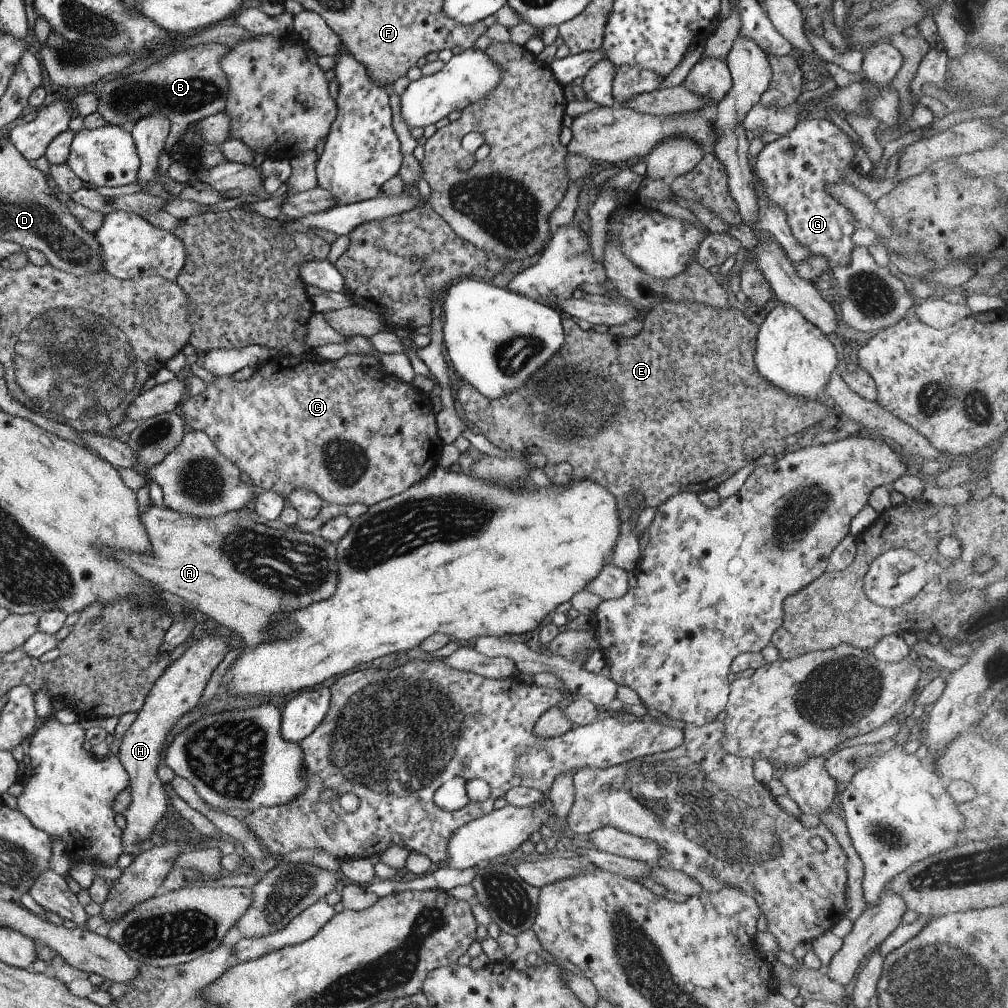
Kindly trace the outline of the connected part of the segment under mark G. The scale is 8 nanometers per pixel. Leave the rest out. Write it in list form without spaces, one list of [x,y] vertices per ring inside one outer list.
[[[807,117],[804,121],[799,121],[787,134],[765,144],[755,152],[753,174],[762,182],[764,197],[771,205],[784,210],[792,237],[809,252],[822,254],[828,260],[830,268],[835,265],[845,266],[849,262],[854,245],[851,242],[851,234],[856,228],[853,226],[855,223],[852,222],[851,212],[826,193],[826,186],[841,181],[844,168],[853,169],[850,164],[852,156],[853,147],[850,138],[827,117]]]

